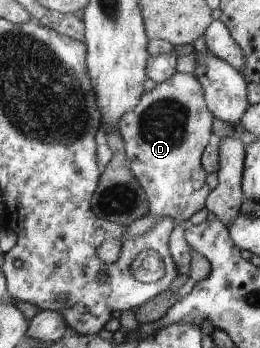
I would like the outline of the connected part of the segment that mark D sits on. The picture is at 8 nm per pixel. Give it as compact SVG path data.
M175 73L169 80L157 84L150 91L145 91L141 102L130 113L122 118L118 128L122 132L130 167L141 186L148 192L150 198L150 213L143 219L137 219L127 227L124 238L140 237L148 233L158 222L165 217L174 218L178 223L189 221L189 218L206 208L210 196L207 186L207 174L202 163L207 146L213 136L214 111L206 101L206 90L199 77L191 73Z

